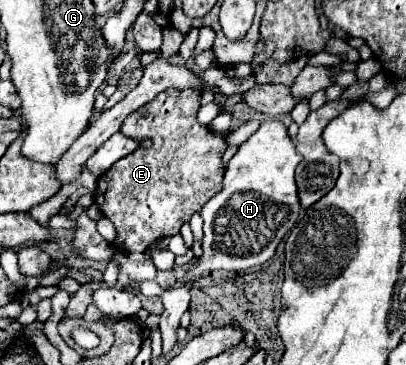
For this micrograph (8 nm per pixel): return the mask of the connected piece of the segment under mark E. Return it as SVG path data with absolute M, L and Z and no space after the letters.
M168 88L168 90L160 92L160 96L156 96L156 100L152 100L152 102L146 104L144 108L138 108L136 112L132 112L132 114L128 116L128 120L124 120L122 132L124 132L126 136L148 136L148 138L152 140L152 146L150 146L150 148L138 148L136 152L128 154L124 160L118 160L106 174L100 176L98 186L96 186L96 192L94 192L94 202L98 204L98 208L102 210L102 214L114 222L114 226L116 226L116 230L118 230L118 244L120 244L120 250L124 250L124 252L146 252L146 248L148 248L152 242L156 242L156 240L160 240L160 238L166 238L166 236L178 234L180 228L182 228L182 224L184 224L184 222L190 222L190 216L196 214L196 212L200 212L202 206L204 206L214 194L218 194L218 192L222 190L222 178L224 178L222 154L224 154L224 150L228 148L226 136L232 132L232 128L230 128L230 130L224 130L224 132L212 132L208 126L202 126L202 124L196 120L196 114L198 114L198 110L200 110L200 96L202 96L202 92L196 90L196 88L184 88L184 90Z

